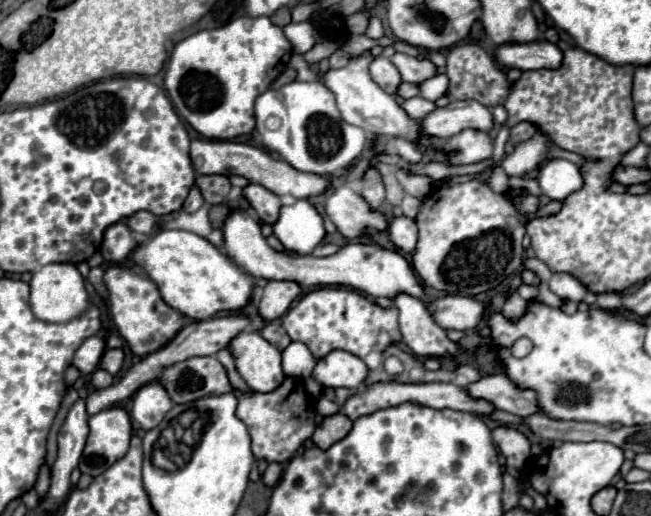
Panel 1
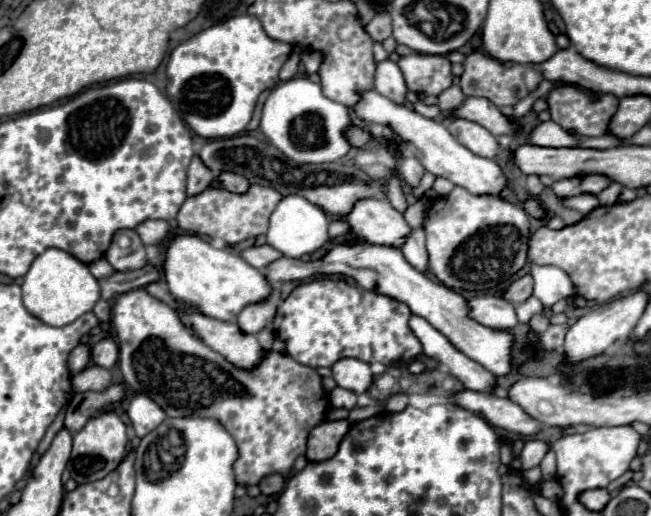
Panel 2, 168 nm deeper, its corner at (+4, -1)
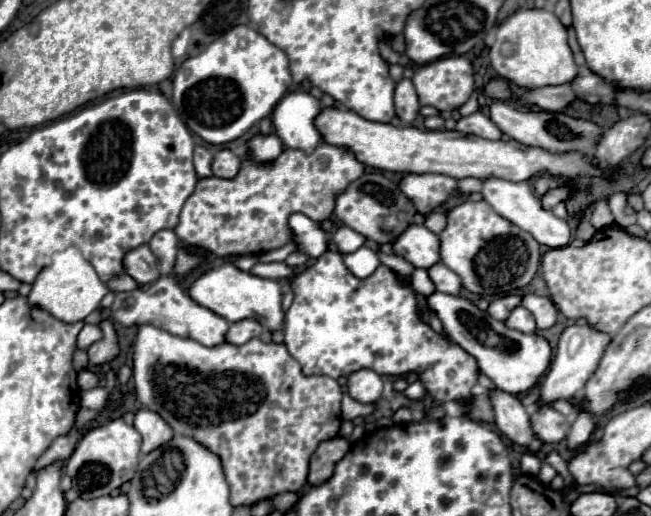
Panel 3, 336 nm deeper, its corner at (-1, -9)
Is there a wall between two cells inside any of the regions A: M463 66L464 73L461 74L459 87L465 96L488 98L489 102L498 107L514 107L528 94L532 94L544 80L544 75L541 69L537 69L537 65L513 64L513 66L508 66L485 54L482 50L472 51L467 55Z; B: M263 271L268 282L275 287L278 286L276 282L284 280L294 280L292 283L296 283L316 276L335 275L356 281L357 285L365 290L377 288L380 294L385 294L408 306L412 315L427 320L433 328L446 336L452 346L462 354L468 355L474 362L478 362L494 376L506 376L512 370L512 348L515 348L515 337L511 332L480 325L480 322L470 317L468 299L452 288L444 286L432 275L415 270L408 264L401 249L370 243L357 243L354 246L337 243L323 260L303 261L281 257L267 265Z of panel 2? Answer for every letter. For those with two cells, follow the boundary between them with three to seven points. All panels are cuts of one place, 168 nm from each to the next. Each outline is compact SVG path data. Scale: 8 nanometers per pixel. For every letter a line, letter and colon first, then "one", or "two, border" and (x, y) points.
A: one
B: one

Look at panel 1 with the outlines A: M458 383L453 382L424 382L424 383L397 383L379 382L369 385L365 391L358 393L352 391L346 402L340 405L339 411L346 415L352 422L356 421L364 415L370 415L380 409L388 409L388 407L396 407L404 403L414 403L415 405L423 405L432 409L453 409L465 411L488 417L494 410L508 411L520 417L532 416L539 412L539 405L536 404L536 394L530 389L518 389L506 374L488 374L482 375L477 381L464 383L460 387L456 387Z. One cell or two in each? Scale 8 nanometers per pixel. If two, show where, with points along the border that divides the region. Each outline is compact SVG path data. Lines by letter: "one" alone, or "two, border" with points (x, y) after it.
A: two, border (464, 385), (463, 387), (468, 395), (477, 399), (481, 398), (495, 408)

